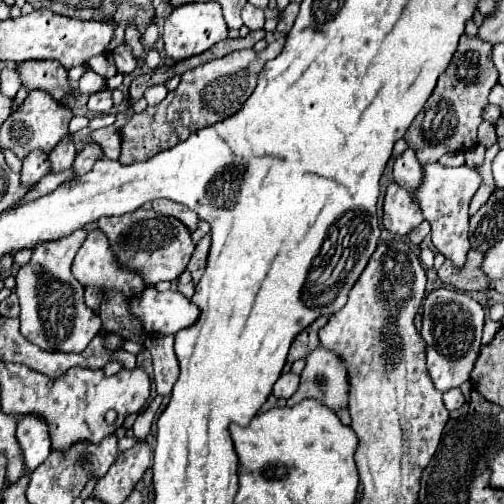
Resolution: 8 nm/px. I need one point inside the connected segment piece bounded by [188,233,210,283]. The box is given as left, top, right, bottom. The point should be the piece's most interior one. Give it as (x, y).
(198, 262)

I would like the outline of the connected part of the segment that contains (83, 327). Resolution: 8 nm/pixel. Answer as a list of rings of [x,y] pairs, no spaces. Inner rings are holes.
[[[82,229],[82,231],[70,233],[66,239],[56,239],[54,243],[44,243],[42,247],[34,247],[32,259],[24,267],[20,267],[20,271],[16,275],[14,291],[18,293],[18,299],[20,299],[20,333],[30,343],[38,345],[40,349],[62,351],[62,353],[80,353],[94,339],[94,335],[102,329],[100,315],[84,303],[84,285],[80,285],[78,279],[74,279],[74,275],[72,275],[74,255],[80,249],[80,245],[84,243],[86,235],[88,235],[88,231]]]

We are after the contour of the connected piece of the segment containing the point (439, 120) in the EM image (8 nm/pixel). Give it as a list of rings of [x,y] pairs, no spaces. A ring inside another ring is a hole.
[[[462,35],[452,63],[446,73],[440,75],[424,111],[414,119],[404,135],[422,165],[438,161],[438,157],[448,151],[466,151],[476,145],[476,131],[482,123],[484,107],[488,105],[488,93],[496,83],[498,71],[492,63],[492,45],[478,37],[470,39]]]

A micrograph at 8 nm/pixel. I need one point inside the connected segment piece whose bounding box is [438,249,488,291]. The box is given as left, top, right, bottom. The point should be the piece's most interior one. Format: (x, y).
(470, 278)

